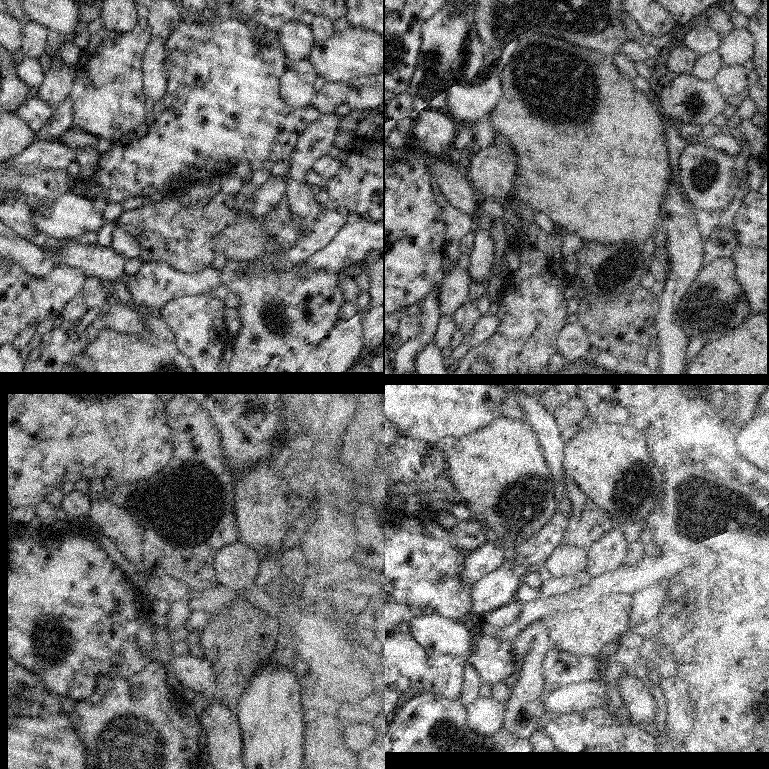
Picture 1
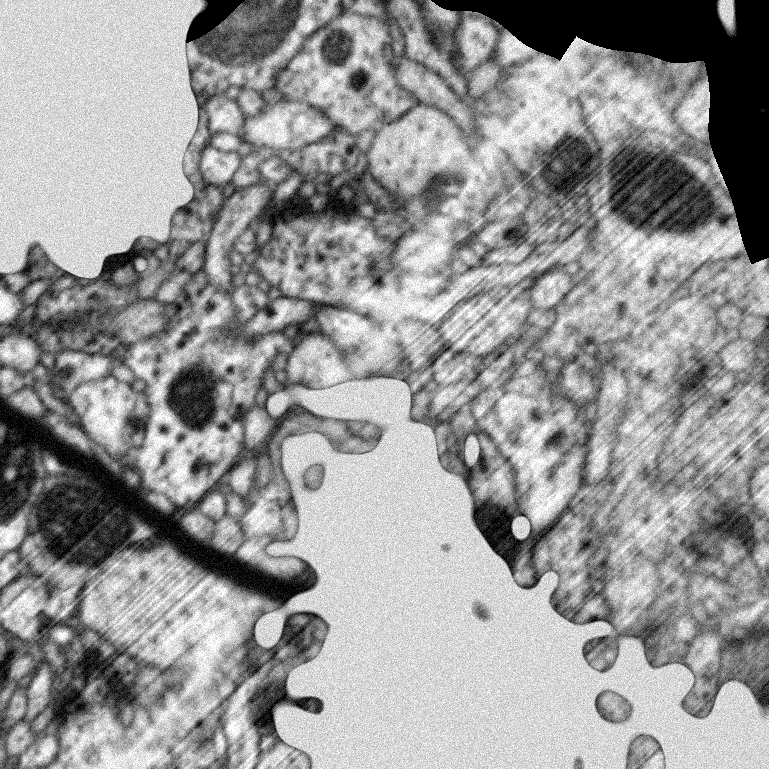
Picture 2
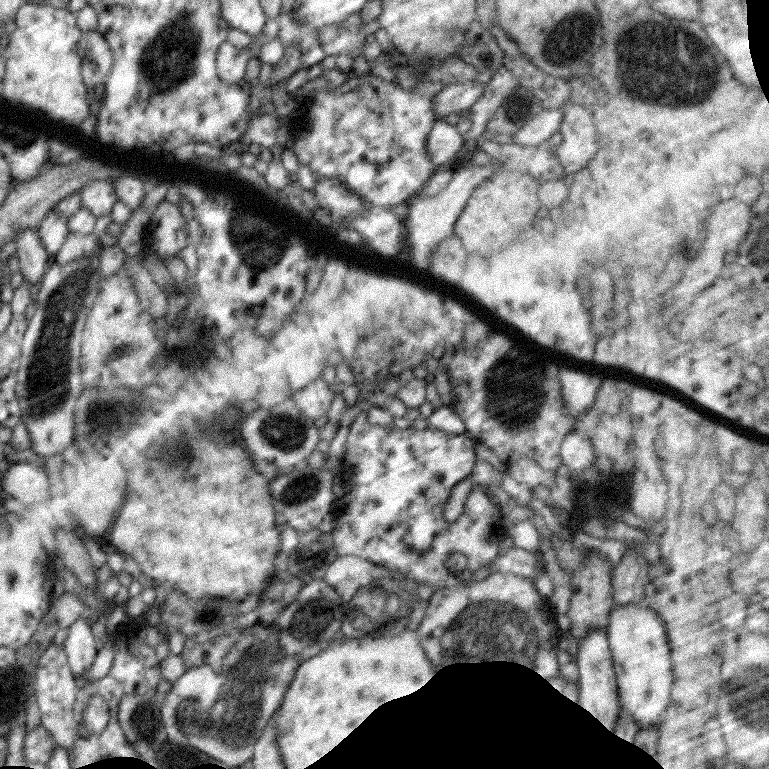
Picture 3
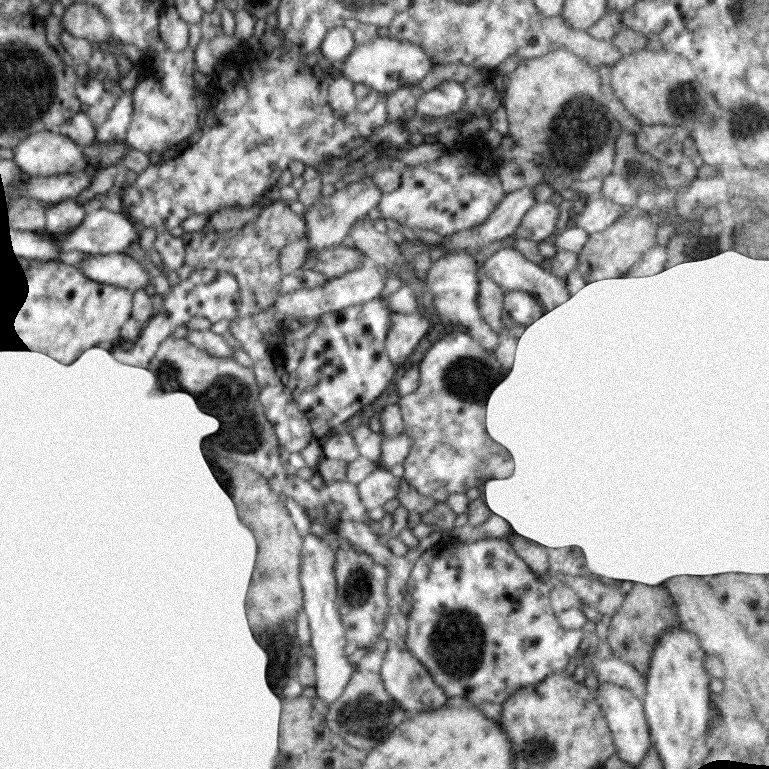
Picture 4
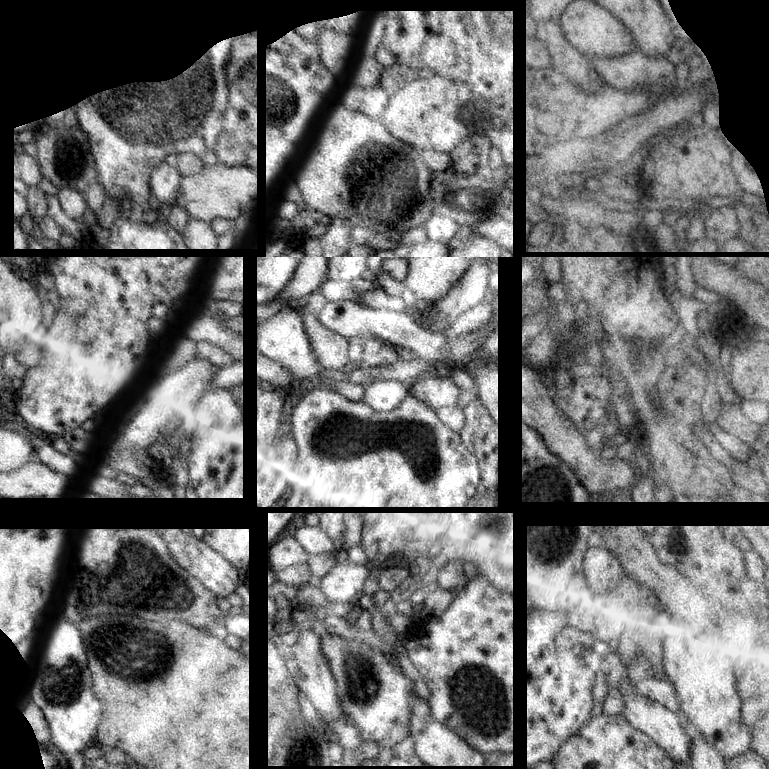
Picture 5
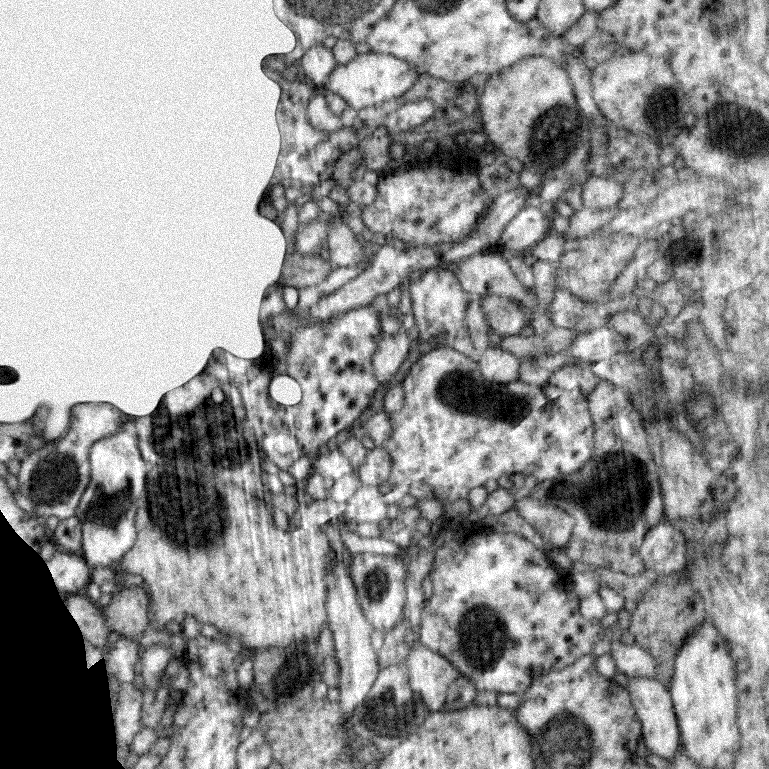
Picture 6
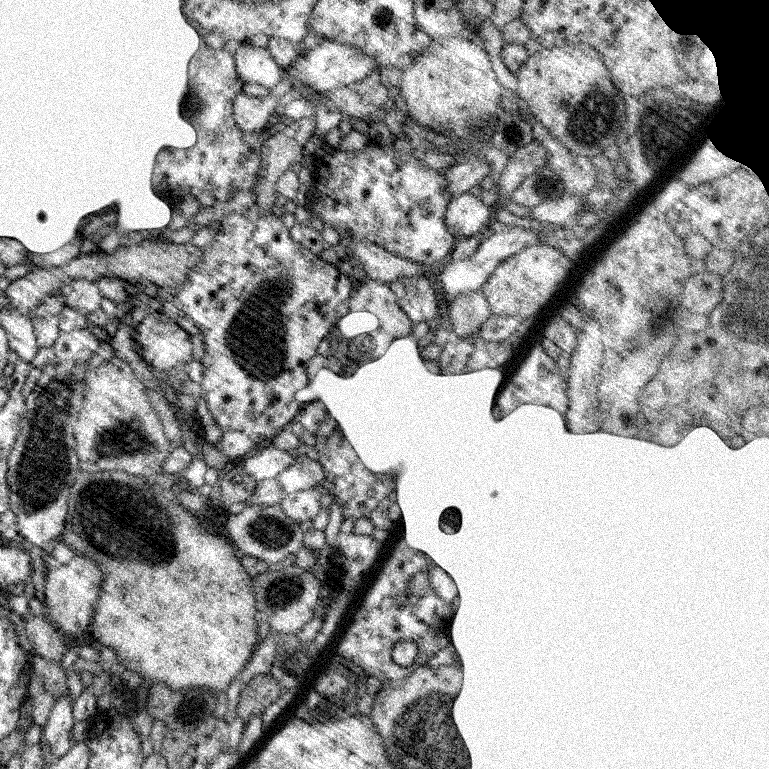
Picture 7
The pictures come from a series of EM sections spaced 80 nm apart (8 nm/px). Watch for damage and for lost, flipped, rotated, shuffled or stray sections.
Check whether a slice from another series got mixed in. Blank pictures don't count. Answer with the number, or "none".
none

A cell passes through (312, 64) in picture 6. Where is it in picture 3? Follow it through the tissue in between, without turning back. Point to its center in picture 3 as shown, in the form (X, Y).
(241, 10)

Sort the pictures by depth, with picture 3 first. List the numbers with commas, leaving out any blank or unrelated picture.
3, 7, 2, 1, 6, 4, 5

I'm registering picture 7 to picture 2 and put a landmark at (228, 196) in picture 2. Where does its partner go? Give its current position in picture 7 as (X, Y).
(264, 142)

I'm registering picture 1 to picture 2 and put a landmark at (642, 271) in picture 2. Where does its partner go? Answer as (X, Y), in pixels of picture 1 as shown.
(742, 581)

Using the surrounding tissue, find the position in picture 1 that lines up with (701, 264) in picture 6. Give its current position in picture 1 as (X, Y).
(696, 624)

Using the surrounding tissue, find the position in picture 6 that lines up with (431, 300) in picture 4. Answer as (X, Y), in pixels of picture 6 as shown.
(415, 314)

